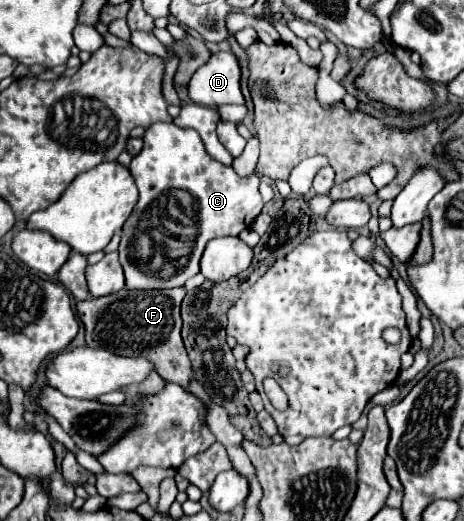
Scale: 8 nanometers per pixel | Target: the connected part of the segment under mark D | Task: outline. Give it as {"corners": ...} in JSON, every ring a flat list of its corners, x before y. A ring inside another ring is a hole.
{"corners":[[214,53,210,61,196,69,188,83,188,95,198,105,218,107,226,103,244,103,244,95,240,91,240,65,236,55,232,53]]}

